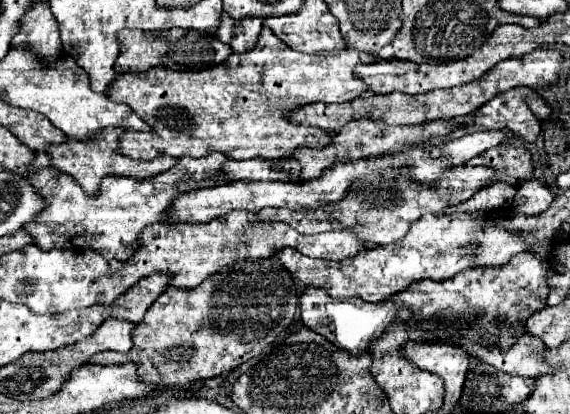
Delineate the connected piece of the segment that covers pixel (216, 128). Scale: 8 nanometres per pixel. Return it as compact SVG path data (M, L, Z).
M268 27L262 29L256 47L246 53L234 53L226 63L204 71L170 71L166 67L152 67L144 73L126 73L118 75L114 81L114 91L110 97L118 103L126 103L138 117L154 127L152 133L124 131L122 135L122 155L132 155L132 159L154 159L156 155L174 155L174 157L206 157L212 151L222 151L232 159L290 159L298 147L324 149L332 143L334 135L316 127L294 125L286 115L302 105L314 101L350 101L362 97L368 91L368 85L356 77L354 67L358 63L374 63L382 59L372 53L358 49L344 49L328 55L298 53L282 43Z

